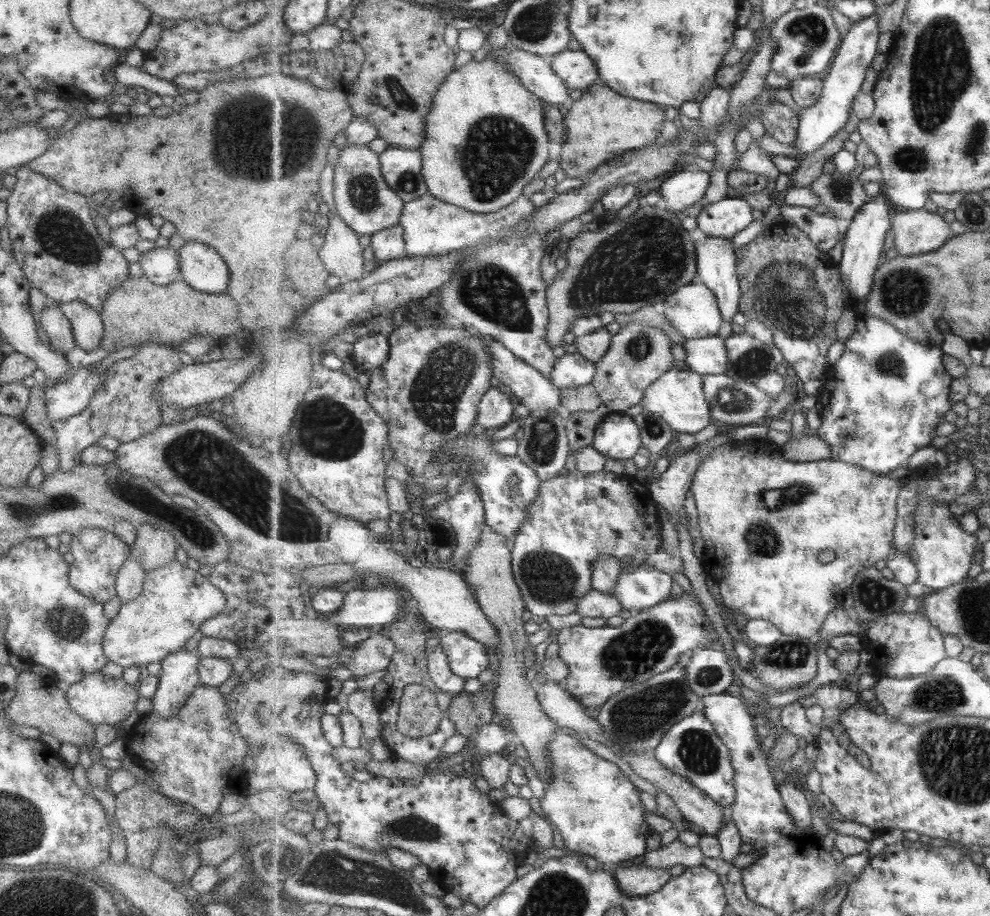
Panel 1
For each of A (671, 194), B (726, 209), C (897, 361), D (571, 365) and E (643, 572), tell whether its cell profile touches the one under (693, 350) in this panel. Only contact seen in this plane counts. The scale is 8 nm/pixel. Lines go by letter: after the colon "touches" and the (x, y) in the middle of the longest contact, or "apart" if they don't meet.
A: apart
B: apart
C: apart
D: apart
E: apart

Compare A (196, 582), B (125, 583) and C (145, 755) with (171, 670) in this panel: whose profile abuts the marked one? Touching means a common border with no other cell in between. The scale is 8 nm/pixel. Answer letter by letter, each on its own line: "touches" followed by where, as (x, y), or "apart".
A: touches (171, 653)
B: apart
C: touches (176, 711)

